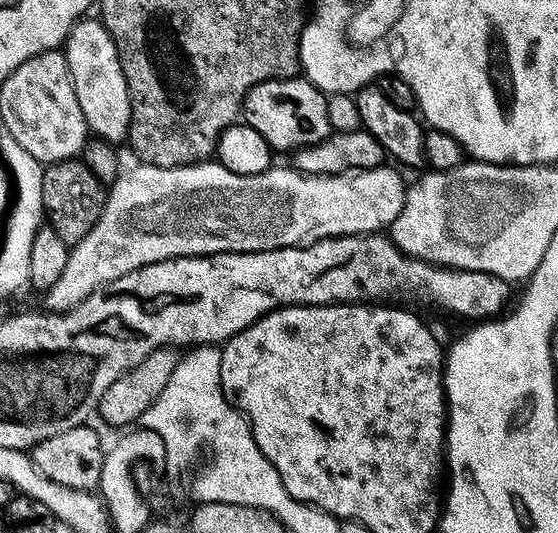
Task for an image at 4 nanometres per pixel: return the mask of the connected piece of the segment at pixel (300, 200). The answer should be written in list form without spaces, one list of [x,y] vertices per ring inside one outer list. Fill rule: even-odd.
[[[216,161],[192,163],[186,167],[152,167],[146,163],[136,166],[130,171],[129,168],[122,170],[121,176],[108,188],[103,213],[99,217],[99,221],[95,221],[95,229],[91,229],[91,233],[87,233],[87,237],[83,237],[83,241],[79,241],[71,248],[67,257],[67,266],[63,268],[63,274],[59,276],[59,281],[55,281],[55,285],[51,285],[51,289],[44,292],[45,304],[43,307],[46,312],[69,311],[73,307],[78,307],[88,295],[95,293],[103,285],[107,285],[127,273],[138,271],[140,267],[146,267],[164,259],[178,259],[180,255],[218,255],[228,251],[270,251],[280,247],[306,247],[320,239],[334,239],[340,235],[368,235],[384,232],[392,227],[395,217],[399,217],[399,209],[405,204],[407,190],[407,179],[404,179],[400,175],[402,172],[393,165],[382,165],[370,171],[348,171],[338,175],[305,175],[302,171],[289,165],[286,167],[270,165],[263,173],[240,175],[239,173],[231,173],[231,169],[227,169],[222,163]]]

